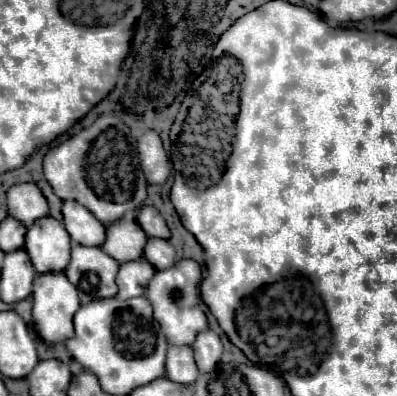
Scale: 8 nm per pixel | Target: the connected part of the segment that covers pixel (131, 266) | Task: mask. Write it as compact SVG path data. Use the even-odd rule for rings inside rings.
M136 259L136 261L128 261L120 265L116 283L118 283L118 299L132 299L132 297L140 297L146 293L146 285L152 279L152 275L156 273L156 269L144 259Z

